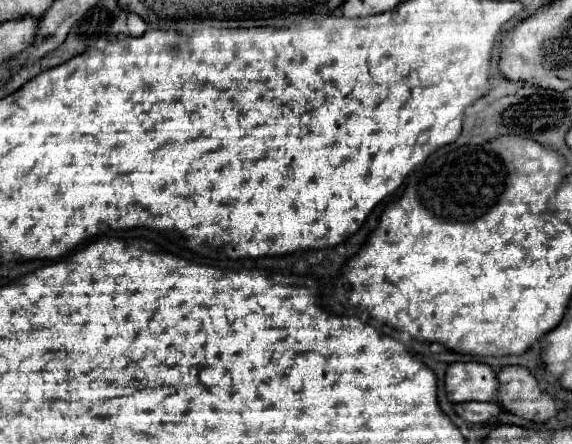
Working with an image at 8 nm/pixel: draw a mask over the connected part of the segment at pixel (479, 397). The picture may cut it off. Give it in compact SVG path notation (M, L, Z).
M452 363L446 371L446 391L448 399L454 403L494 401L498 389L496 371L486 363Z

